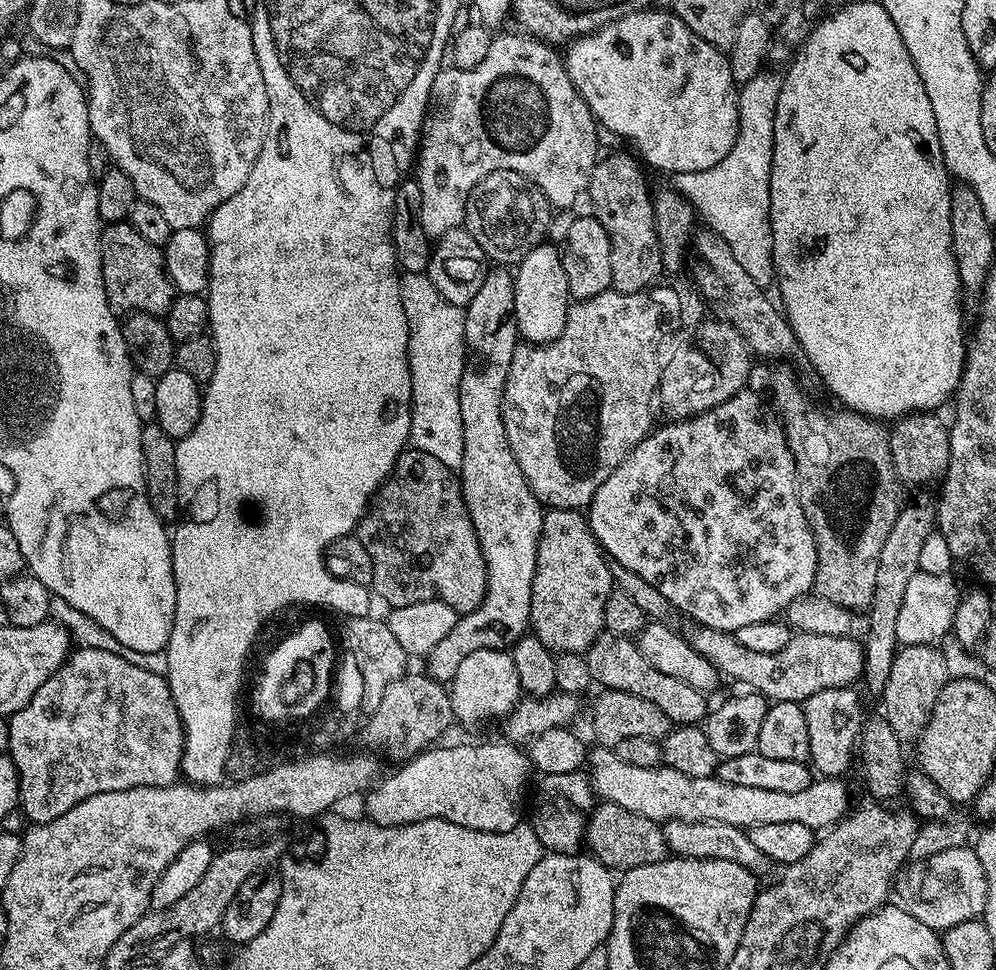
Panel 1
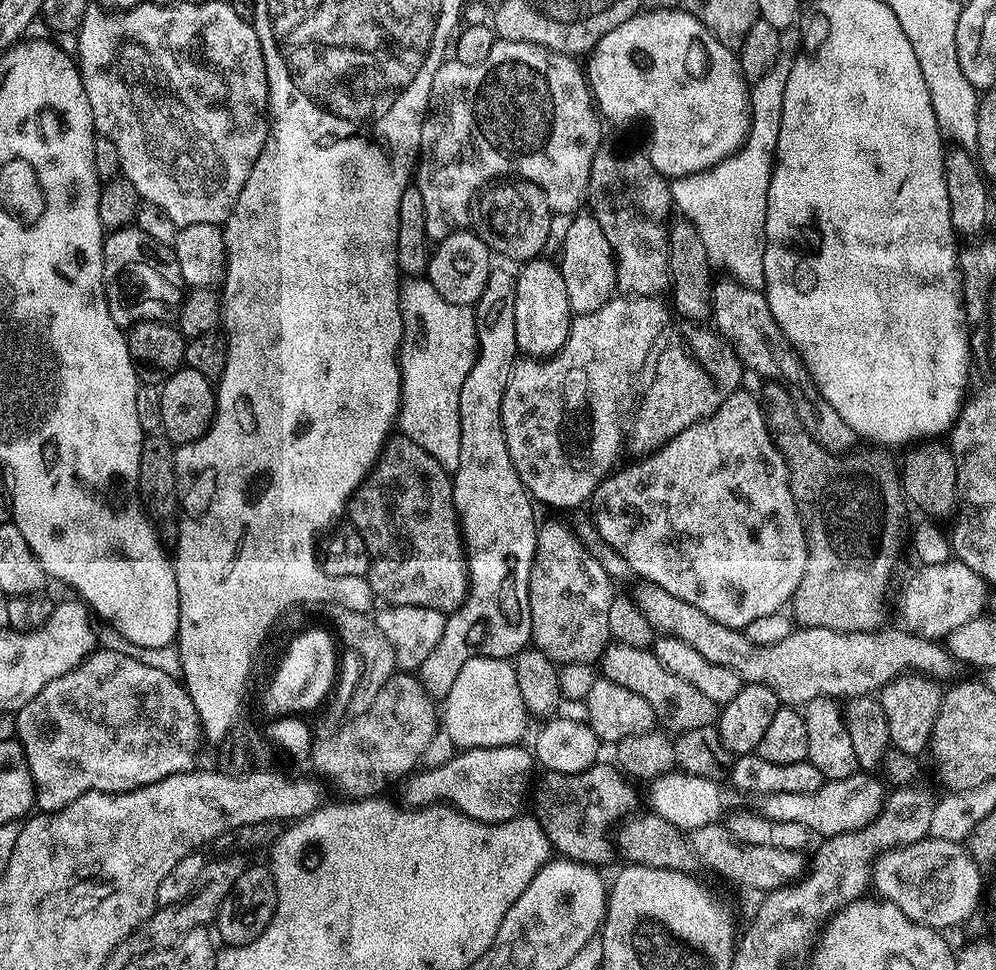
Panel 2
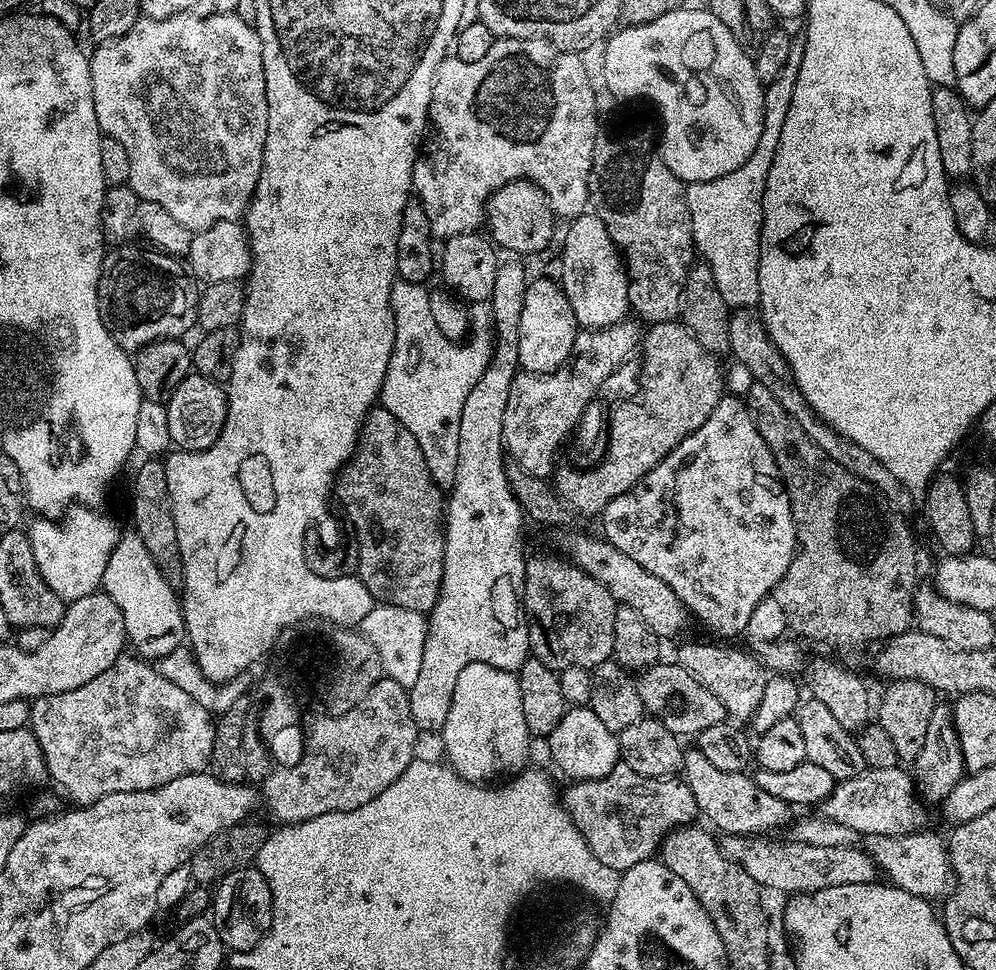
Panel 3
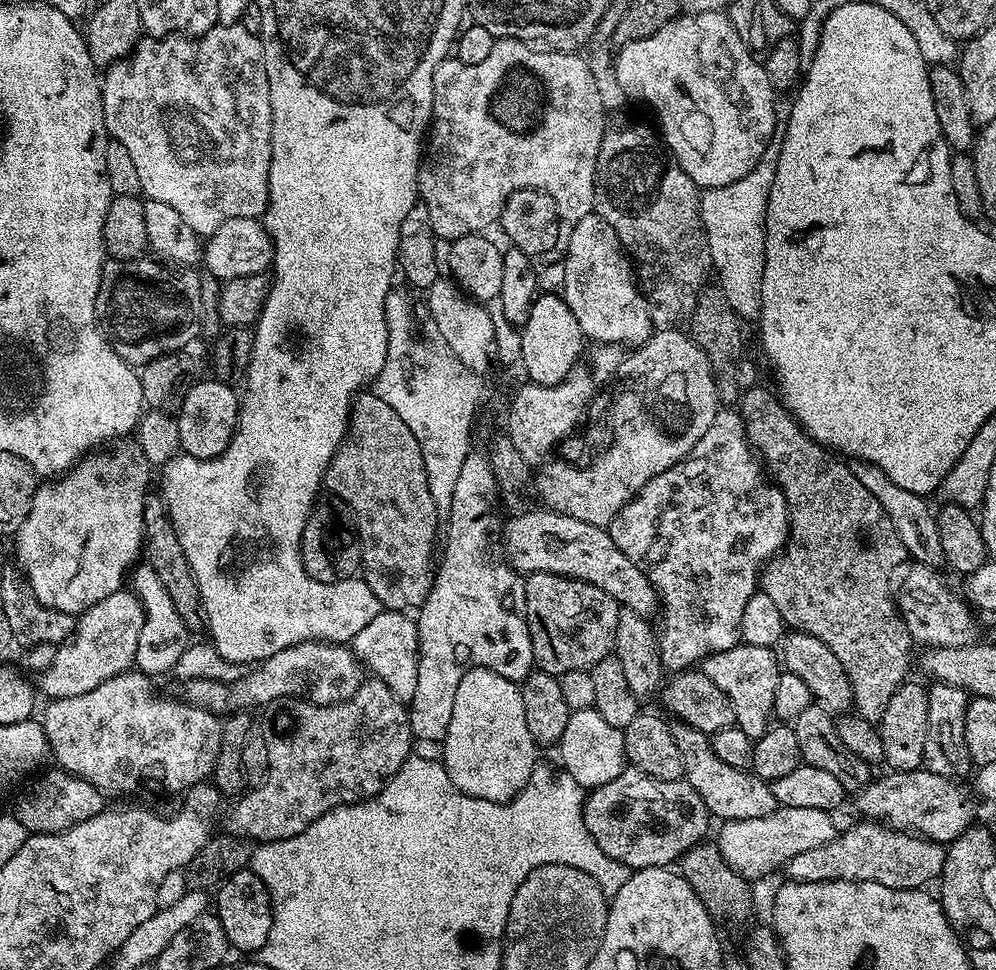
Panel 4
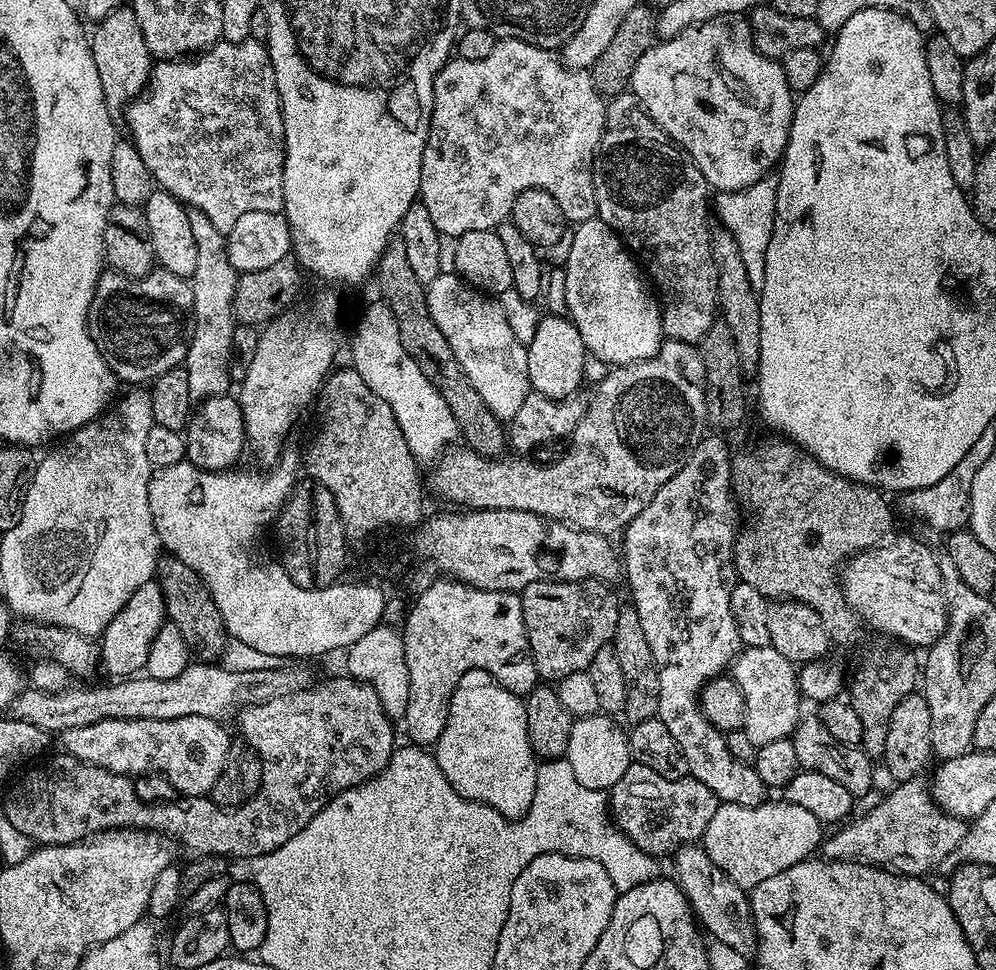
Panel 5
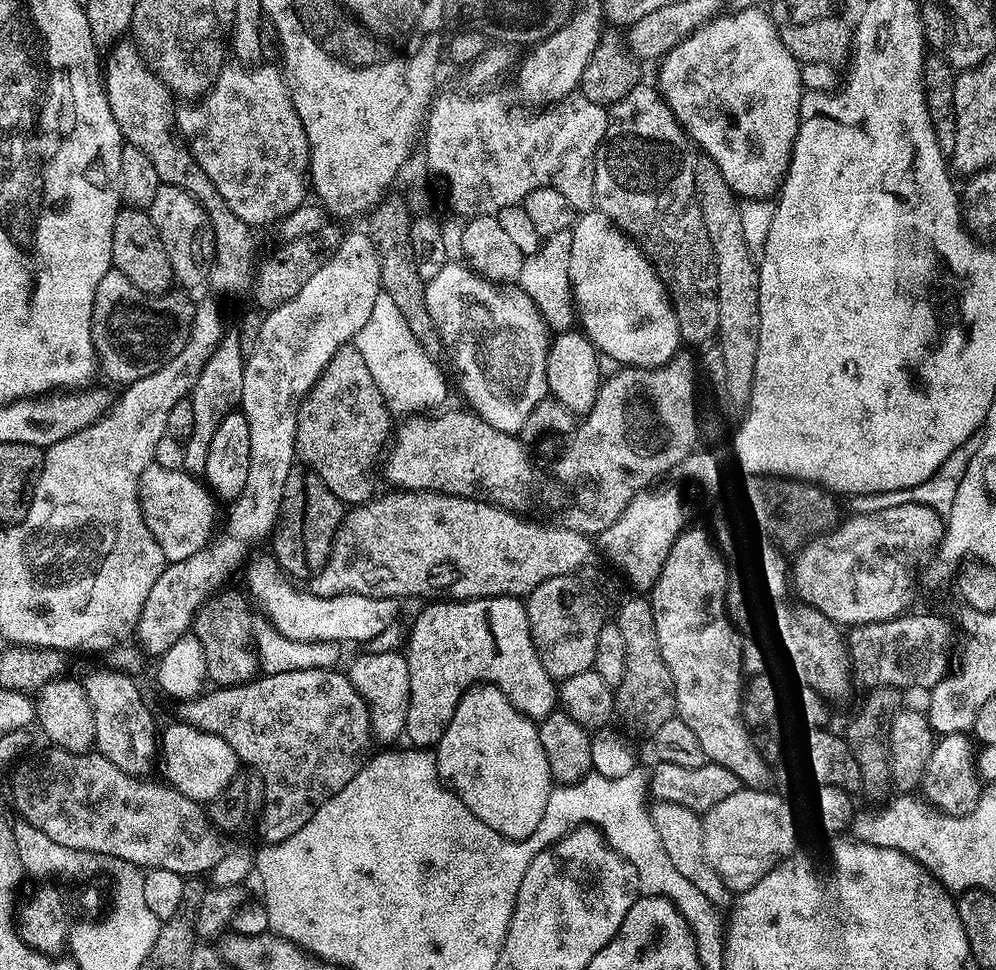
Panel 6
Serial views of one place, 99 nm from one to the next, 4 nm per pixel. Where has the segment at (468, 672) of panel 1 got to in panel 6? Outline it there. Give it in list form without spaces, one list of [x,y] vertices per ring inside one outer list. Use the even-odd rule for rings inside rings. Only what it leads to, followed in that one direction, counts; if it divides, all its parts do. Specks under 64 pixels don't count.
[[[478,683],[464,692],[434,755],[441,780],[490,830],[498,830],[507,840],[525,840],[534,834],[546,814],[546,798],[550,798],[554,781],[542,751],[539,727],[522,715],[502,690]]]

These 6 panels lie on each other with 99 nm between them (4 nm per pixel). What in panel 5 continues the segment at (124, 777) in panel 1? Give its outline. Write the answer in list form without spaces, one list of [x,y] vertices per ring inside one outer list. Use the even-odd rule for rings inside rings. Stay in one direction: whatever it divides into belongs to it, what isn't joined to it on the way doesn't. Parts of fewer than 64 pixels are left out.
[[[201,716],[169,720],[99,720],[63,733],[66,752],[84,763],[139,778],[143,772],[161,772],[181,797],[208,796],[229,763],[230,739],[220,720]]]

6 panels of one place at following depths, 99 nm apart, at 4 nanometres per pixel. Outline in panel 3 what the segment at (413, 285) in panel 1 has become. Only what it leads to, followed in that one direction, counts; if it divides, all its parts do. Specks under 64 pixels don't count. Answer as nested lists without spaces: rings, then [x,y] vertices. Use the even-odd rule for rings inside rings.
[[[397,279],[390,290],[390,306],[392,307],[394,330],[396,331],[394,334],[394,350],[390,354],[386,378],[380,387],[378,400],[383,408],[390,410],[390,414],[394,414],[394,418],[398,418],[398,422],[402,422],[402,426],[406,426],[406,430],[410,430],[410,434],[414,434],[414,442],[418,442],[418,446],[422,446],[422,458],[426,458],[426,467],[430,470],[430,478],[434,478],[434,482],[441,490],[451,490],[456,481],[456,475],[458,474],[458,426],[462,422],[462,406],[465,405],[466,398],[470,395],[470,390],[474,390],[474,382],[478,382],[478,378],[482,378],[482,374],[486,374],[486,366],[491,362],[492,353],[494,351],[492,305],[488,302],[476,302],[471,305],[470,331],[461,344],[450,338],[446,338],[446,334],[442,334],[442,330],[438,328],[438,322],[434,322],[434,313],[430,310],[430,292],[425,285]]]

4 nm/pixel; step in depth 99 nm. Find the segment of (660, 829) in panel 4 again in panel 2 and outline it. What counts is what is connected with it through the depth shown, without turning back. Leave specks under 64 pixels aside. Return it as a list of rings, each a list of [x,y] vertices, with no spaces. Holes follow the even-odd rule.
[[[597,762],[586,771],[578,774],[562,774],[561,772],[545,771],[534,792],[534,809],[532,814],[542,826],[544,833],[552,843],[553,849],[565,859],[578,861],[582,864],[591,864],[593,867],[602,868],[613,856],[616,856],[616,848],[610,832],[636,809],[638,802],[635,785],[624,776],[619,767],[612,762],[603,764]]]

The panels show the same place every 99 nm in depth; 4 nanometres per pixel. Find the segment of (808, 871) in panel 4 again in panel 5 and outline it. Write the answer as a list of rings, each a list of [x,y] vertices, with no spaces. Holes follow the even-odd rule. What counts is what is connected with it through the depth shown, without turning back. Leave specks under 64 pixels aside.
[[[920,778],[899,781],[885,800],[877,799],[876,807],[871,811],[859,815],[858,820],[837,827],[833,831],[837,832],[823,841],[823,859],[859,860],[898,872],[901,876],[927,877],[927,872],[934,871],[955,848],[957,851],[963,845],[969,825],[943,812],[936,805],[929,785],[922,781]]]

